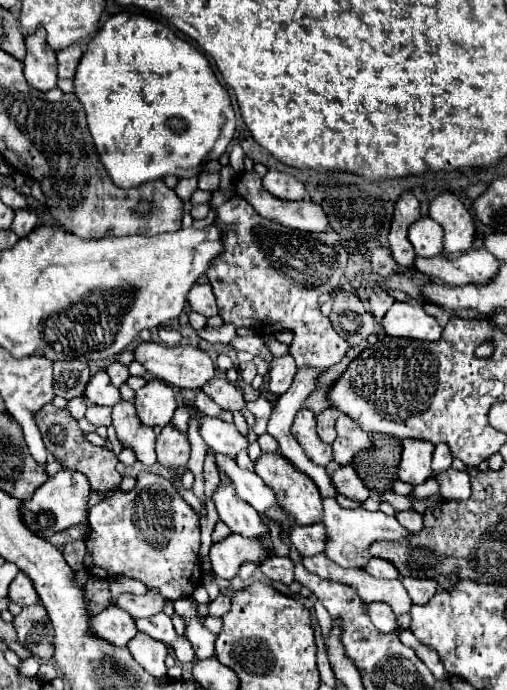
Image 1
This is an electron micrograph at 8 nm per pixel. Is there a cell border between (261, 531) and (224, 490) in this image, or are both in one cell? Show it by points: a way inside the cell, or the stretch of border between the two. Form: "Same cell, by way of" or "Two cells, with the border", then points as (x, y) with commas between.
Same cell, by way of (253, 521)

